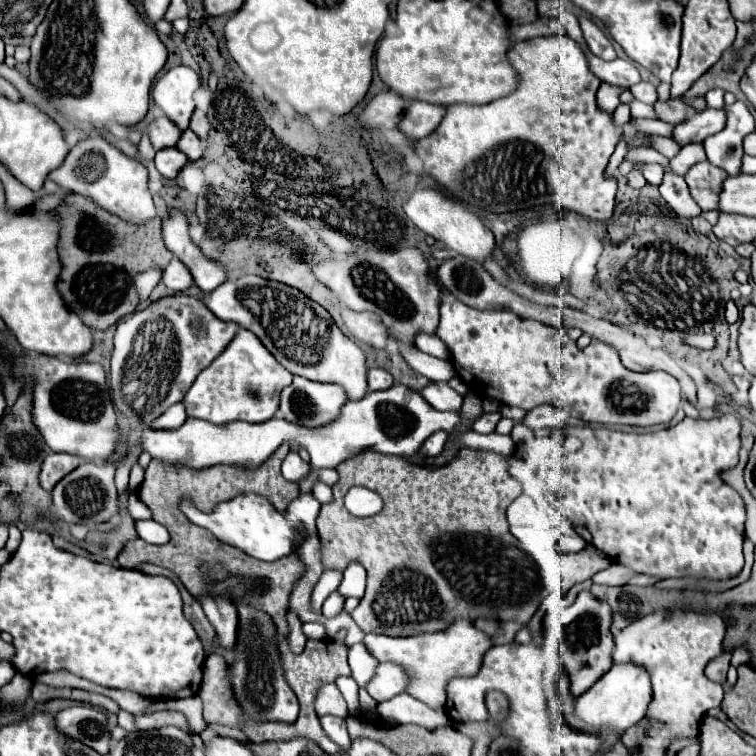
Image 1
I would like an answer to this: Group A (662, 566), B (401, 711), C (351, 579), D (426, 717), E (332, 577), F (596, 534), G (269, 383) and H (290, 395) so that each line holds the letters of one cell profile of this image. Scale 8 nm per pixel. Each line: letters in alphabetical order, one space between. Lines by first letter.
A F
B D
C
E
G
H

